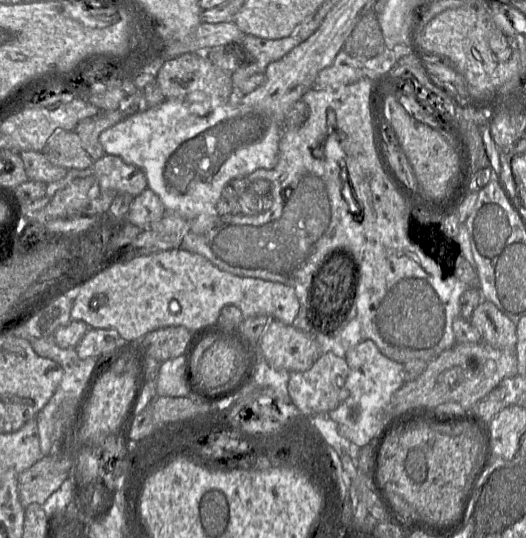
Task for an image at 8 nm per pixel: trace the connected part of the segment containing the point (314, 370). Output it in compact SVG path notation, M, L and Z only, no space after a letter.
M331 351L322 354L308 370L290 372L288 394L302 413L300 416L311 421L308 415L328 414L336 409L349 395L347 376L348 365L345 358L338 357Z

